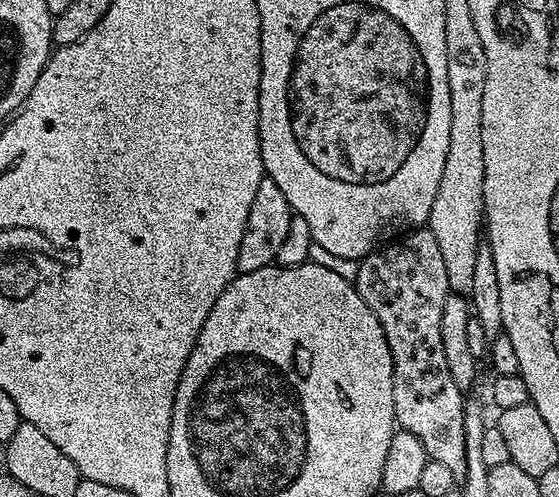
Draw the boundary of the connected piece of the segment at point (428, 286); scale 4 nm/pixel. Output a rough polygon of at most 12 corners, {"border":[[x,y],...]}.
{"border":[[422,227],[355,284],[393,360],[394,422],[467,471],[466,394],[443,355],[451,290]]}

